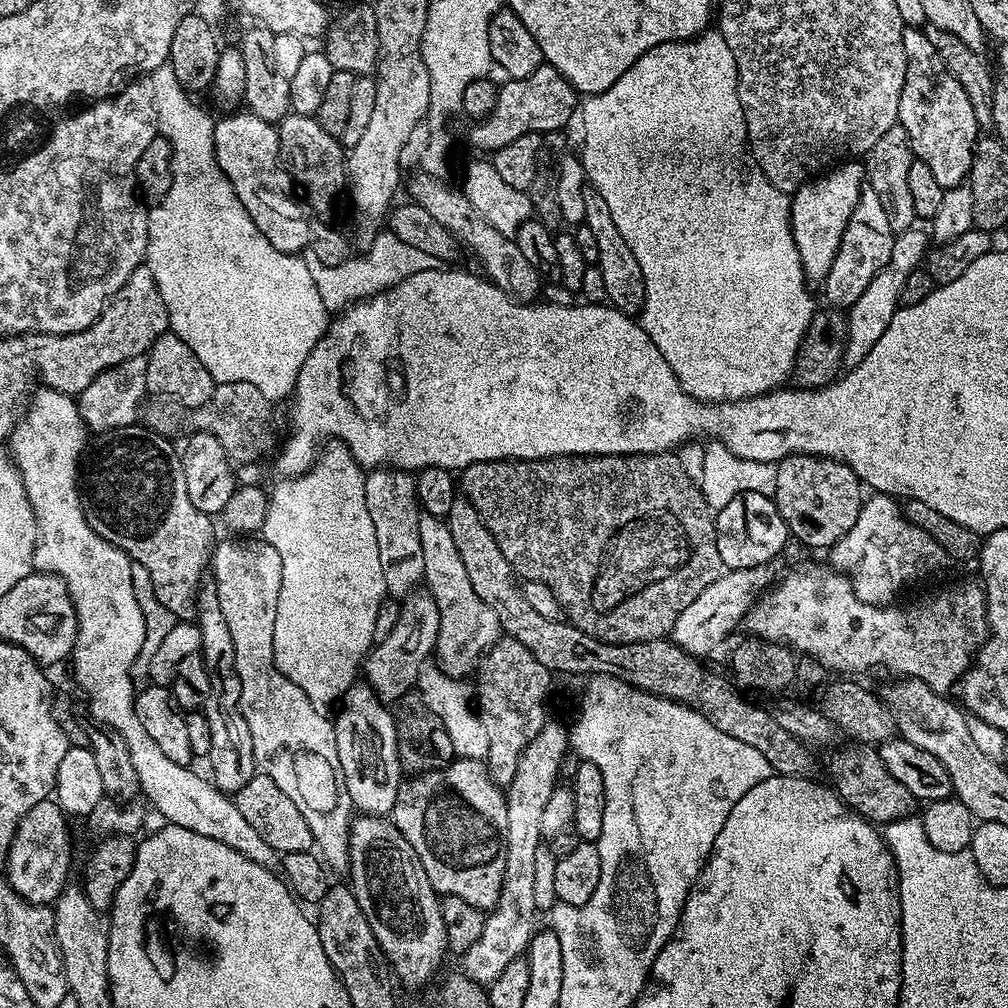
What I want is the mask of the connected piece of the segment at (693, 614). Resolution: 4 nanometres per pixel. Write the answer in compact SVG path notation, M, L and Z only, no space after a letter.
M763 564L746 570L721 571L720 577L710 582L710 586L706 586L706 590L702 590L702 594L698 594L698 598L694 598L686 610L682 610L670 633L672 643L697 658L710 655L736 627L741 627L758 597L769 591L774 580L772 570L769 565Z

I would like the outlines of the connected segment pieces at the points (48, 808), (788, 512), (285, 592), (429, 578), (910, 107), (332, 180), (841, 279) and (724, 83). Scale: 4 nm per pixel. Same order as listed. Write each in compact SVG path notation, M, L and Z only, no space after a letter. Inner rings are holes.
M50 798L36 803L19 823L4 870L12 888L32 904L55 903L69 883L72 840L68 823L67 813Z
M788 456L776 464L774 499L793 541L801 540L808 548L828 550L858 522L866 492L854 470L841 460L825 456Z
M325 443L316 463L312 465L309 472L281 479L279 481L281 484L276 489L271 489L266 510L266 522L262 529L262 538L267 544L274 546L274 550L278 550L278 555L282 558L282 590L278 594L278 606L274 618L276 668L282 674L286 674L286 678L290 678L290 682L294 682L294 686L299 686L306 694L306 698L310 698L310 702L314 702L314 706L321 710L328 710L328 707L331 709L343 697L345 690L357 681L358 669L363 665L373 647L374 637L377 635L376 619L380 616L380 607L383 606L384 600L386 601L384 579L382 578L382 558L378 558L378 538L374 538L374 522L370 522L370 510L366 510L365 475L365 469L361 468L359 462L353 458L352 451L345 444Z
M421 515L418 522L418 538L422 541L422 562L424 563L423 583L429 596L434 598L438 606L438 638L436 639L435 659L442 670L451 676L468 678L475 673L480 659L485 656L489 648L493 648L497 640L501 639L502 629L498 622L498 614L474 594L474 585L470 582L470 577L466 575L466 565L462 563L462 558L458 555L458 546L454 546L454 534L450 534L447 519Z
M905 27L902 46L908 61L906 82L898 102L898 122L910 138L913 157L930 166L938 186L959 188L967 181L968 171L972 169L972 153L976 151L978 125L974 106L970 106L966 90L962 90L962 86L958 86L958 78L946 70L942 58L938 58L938 50L934 50L934 42L926 38L923 30Z
M289 112L287 116L281 118L276 129L278 134L278 142L280 143L280 159L293 181L297 185L304 187L304 192L308 195L306 204L313 213L317 212L317 217L328 218L328 215L336 208L336 203L340 200L340 192L346 188L346 149L339 139L330 134L326 134L326 130L322 130L320 123L316 121L315 116L303 116L297 112Z
M865 187L860 193L858 206L854 206L854 214L850 214L850 222L846 222L838 254L834 254L834 266L830 266L830 274L822 282L827 303L837 310L847 310L854 302L858 302L858 298L862 298L862 293L866 291L866 286L870 286L870 278L874 278L874 274L878 274L878 270L882 270L882 266L890 262L895 241L896 233L890 230L890 221L886 218L882 202L878 202L878 194L874 194L872 188Z
M705 30L694 40L675 40L674 42L666 42L665 44L654 46L654 50L642 54L642 58L638 58L638 62L634 62L634 66L630 66L630 70L626 70L626 74L622 74L622 78L618 78L618 82L614 82L614 86L610 86L610 90L606 90L597 96L587 97L578 108L578 120L580 116L581 122L584 123L584 149L578 153L578 159L584 166L587 183L595 188L598 194L602 194L602 198L606 198L606 206L610 206L610 214L614 217L614 226L618 226L618 234L622 234L622 238L626 238L626 246L630 246L630 250L634 253L634 258L638 258L638 266L642 270L642 278L644 279L644 306L638 313L639 322L646 330L646 334L650 334L654 346L658 346L658 350L662 350L662 358L666 358L666 362L670 362L670 368L674 370L684 392L690 394L696 400L704 401L704 403L717 404L744 400L746 397L760 396L764 392L773 391L776 387L779 387L785 381L783 379L787 375L789 377L795 369L795 363L801 355L804 336L808 332L812 315L818 310L818 304L812 301L812 296L808 293L810 284L804 278L802 258L798 254L798 246L794 246L792 201L789 193L778 190L778 186L771 184L750 159L748 127L744 121L742 102L738 98L739 85L740 75L736 69L734 54L730 54L730 46L726 46L726 42L719 30Z

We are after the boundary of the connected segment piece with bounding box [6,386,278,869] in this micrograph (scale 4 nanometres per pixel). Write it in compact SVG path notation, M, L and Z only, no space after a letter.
M40 386L31 393L22 415L12 428L12 434L6 441L6 447L12 453L12 463L20 472L22 486L26 488L26 498L30 498L32 517L36 520L36 549L32 566L35 571L49 572L66 582L66 590L76 608L76 641L72 647L70 665L76 675L76 684L88 695L88 708L92 711L91 719L97 724L111 728L126 742L126 750L130 752L130 762L134 762L134 770L138 774L140 792L149 805L153 804L165 817L167 823L182 826L186 830L194 830L194 834L206 834L206 838L214 838L214 842L222 842L222 846L230 846L238 850L246 858L258 862L264 868L275 869L278 864L278 853L258 835L258 830L242 818L242 810L238 810L235 799L229 793L220 791L207 775L199 776L195 767L178 766L171 758L162 754L158 742L146 734L142 722L134 714L137 685L132 678L132 667L142 650L144 641L144 619L138 606L138 598L134 598L134 582L132 581L132 565L134 561L118 546L106 542L90 528L86 522L84 502L82 499L82 460L80 455L84 448L89 447L90 432L80 416L79 403L69 393L59 392L57 388Z

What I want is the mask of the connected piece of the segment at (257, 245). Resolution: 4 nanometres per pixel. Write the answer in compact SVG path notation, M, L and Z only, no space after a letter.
M172 63L158 66L158 70L154 70L150 74L150 79L154 90L154 106L158 109L158 132L159 135L168 139L172 147L172 181L170 182L170 194L166 194L166 198L162 198L160 204L153 204L148 208L146 267L150 270L150 274L154 274L154 282L158 282L158 294L162 294L162 302L166 302L168 327L175 336L182 338L182 342L186 342L186 346L190 346L190 350L194 350L198 362L202 362L202 366L206 366L206 370L210 370L212 379L216 384L229 384L245 380L250 382L250 386L258 386L258 390L262 390L262 394L267 400L279 402L283 396L284 399L291 397L298 374L302 370L302 362L306 362L310 350L314 350L314 346L327 333L330 323L328 312L339 314L350 303L349 297L336 296L337 269L326 268L322 262L318 262L318 258L314 258L314 254L310 251L305 251L303 255L300 255L274 250L274 246L270 246L270 238L266 238L262 234L262 230L258 230L258 226L254 226L254 218L250 218L250 214L246 214L246 206L242 206L242 202L238 202L238 194L234 194L234 186L230 186L230 182L224 177L224 171L218 166L214 140L216 126L213 117L208 117L192 101L195 99L174 75Z

